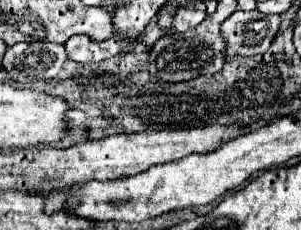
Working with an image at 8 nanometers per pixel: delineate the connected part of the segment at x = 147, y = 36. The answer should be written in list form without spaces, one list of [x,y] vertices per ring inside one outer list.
[[[153,18],[153,20],[151,20],[151,24],[147,26],[147,30],[143,32],[143,36],[139,36],[139,42],[145,42],[147,46],[151,46],[151,44],[155,44],[163,34],[165,34],[165,32],[159,32],[157,18]]]

